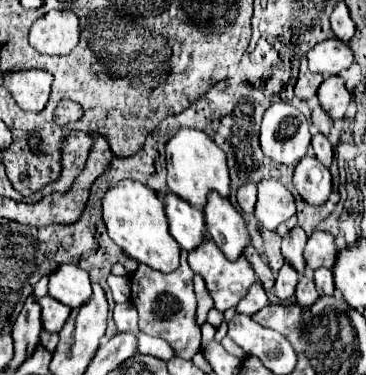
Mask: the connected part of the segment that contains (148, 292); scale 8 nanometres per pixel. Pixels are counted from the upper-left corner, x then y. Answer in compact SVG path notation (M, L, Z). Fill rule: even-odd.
M187 251L181 253L181 267L169 275L163 275L147 265L139 265L131 277L133 293L131 301L139 311L139 329L147 335L163 337L175 349L177 357L191 359L201 349L201 329L195 321L195 293L193 293L193 271L187 265Z

